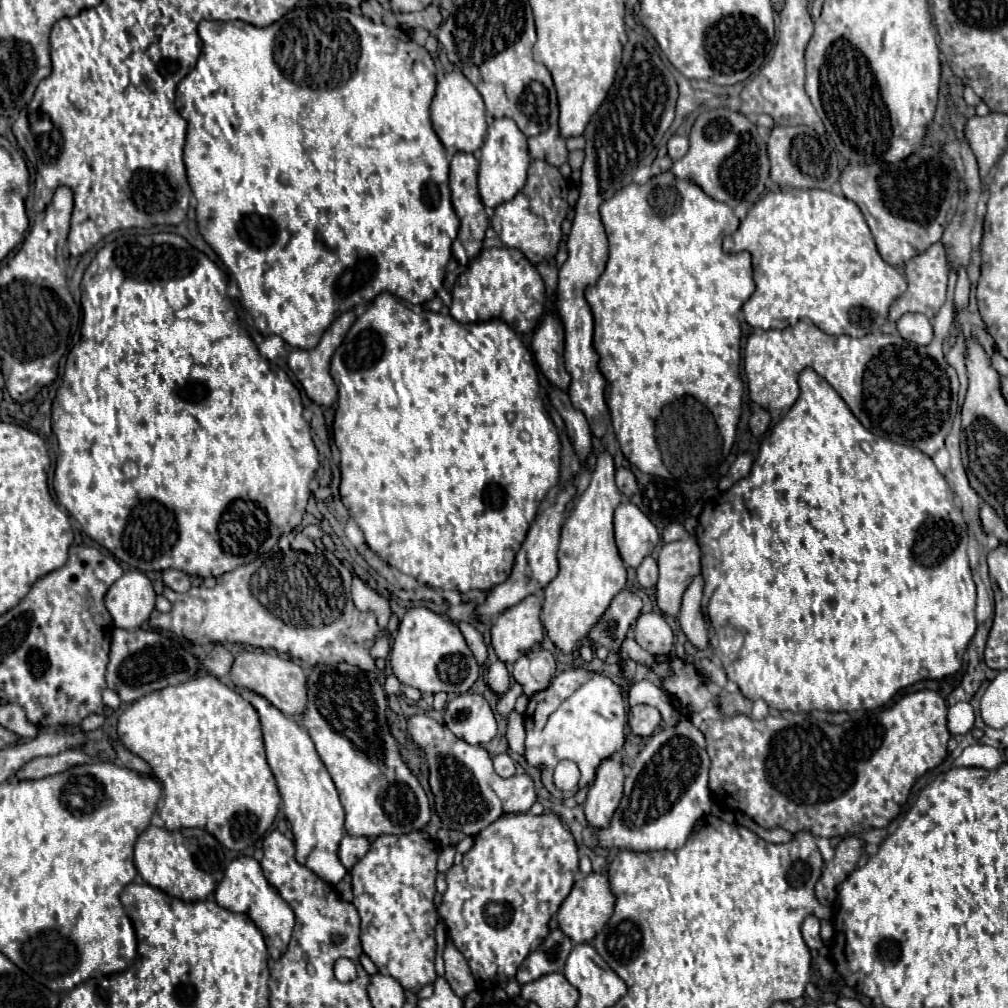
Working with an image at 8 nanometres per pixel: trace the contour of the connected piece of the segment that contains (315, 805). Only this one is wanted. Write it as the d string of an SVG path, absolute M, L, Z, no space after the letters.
M231 685L243 699L247 699L259 713L263 725L263 739L269 767L277 779L279 793L283 797L283 811L287 821L291 823L291 831L295 837L297 861L309 867L315 875L330 885L337 885L347 874L337 857L339 841L345 835L343 829L343 807L339 803L339 793L327 773L323 761L319 761L317 749L309 737L309 733L297 725L291 717L283 715L277 707L273 707L265 697L255 691L241 689Z

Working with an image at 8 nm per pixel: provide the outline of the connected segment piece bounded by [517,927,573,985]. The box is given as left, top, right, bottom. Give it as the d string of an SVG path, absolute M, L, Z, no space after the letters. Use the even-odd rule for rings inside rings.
M559 927L553 929L541 941L539 949L535 949L525 959L525 963L519 967L517 981L523 985L523 983L529 983L529 981L539 979L541 975L555 973L555 971L563 971L563 965L565 965L565 959L569 955L571 947L573 947L571 939Z

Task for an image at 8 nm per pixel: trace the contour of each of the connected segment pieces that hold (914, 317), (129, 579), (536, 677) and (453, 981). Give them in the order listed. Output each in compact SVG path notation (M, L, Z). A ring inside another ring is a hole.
M905 313L897 321L897 331L903 339L913 341L917 345L929 345L933 339L933 327L927 317L921 313Z
M139 571L125 573L107 591L105 605L113 617L115 627L137 629L155 609L155 589L147 575Z
M547 649L531 651L519 657L513 665L513 677L523 687L523 693L527 697L533 697L537 691L545 689L553 679L555 671L555 659Z
M447 941L443 957L445 957L445 979L451 985L453 993L457 997L465 997L471 991L475 991L475 979L471 975L471 969L465 957L455 949L451 941Z

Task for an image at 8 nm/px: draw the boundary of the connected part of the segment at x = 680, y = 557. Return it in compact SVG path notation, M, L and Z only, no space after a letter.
M695 537L687 541L665 543L657 557L659 581L657 581L657 607L665 615L677 615L681 609L681 597L691 579L699 573L699 545Z

